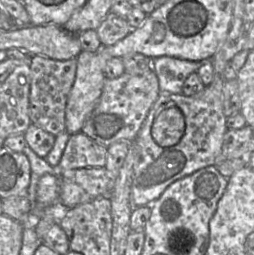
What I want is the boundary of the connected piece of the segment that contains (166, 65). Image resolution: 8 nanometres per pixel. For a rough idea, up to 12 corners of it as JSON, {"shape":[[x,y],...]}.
{"shape":[[153,59],[162,93],[182,94],[186,78],[210,61]]}

